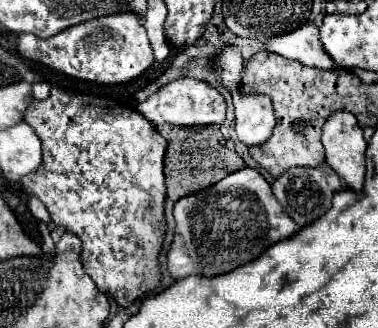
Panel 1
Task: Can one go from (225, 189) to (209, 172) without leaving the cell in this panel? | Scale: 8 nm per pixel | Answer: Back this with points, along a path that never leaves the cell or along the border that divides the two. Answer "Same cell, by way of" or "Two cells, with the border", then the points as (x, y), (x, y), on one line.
Two cells, with the border (174, 202), (177, 202), (178, 198), (208, 189), (232, 174), (232, 172), (237, 172), (247, 165)

